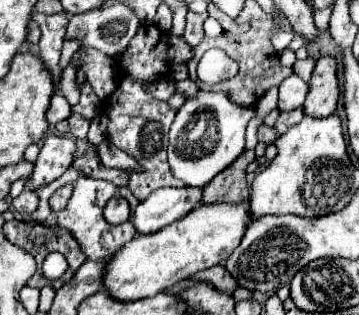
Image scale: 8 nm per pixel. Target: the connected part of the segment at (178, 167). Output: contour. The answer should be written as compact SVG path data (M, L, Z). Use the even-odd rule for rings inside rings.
M197 92L179 108L169 132L169 164L175 178L185 186L205 186L245 150L245 128L255 108L233 104L225 92ZM193 134L193 136L191 136ZM191 136L191 140L189 140Z

